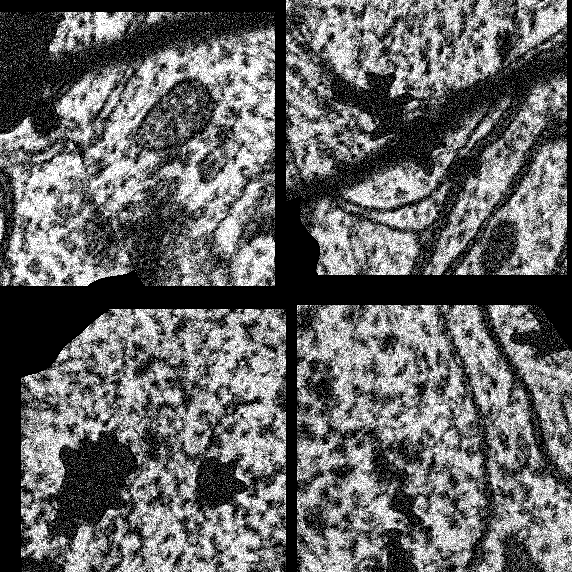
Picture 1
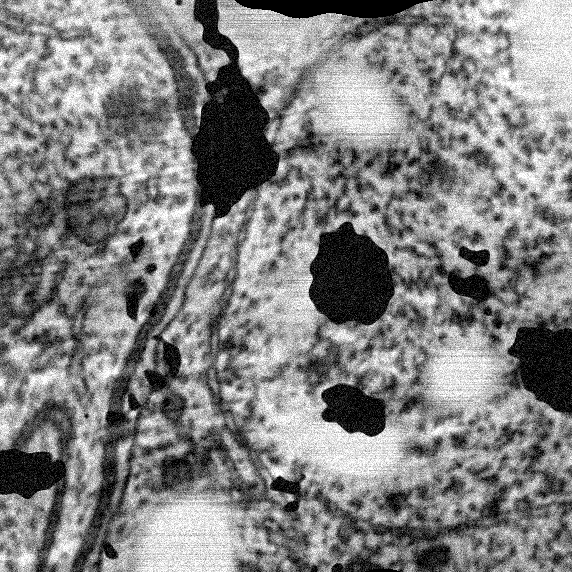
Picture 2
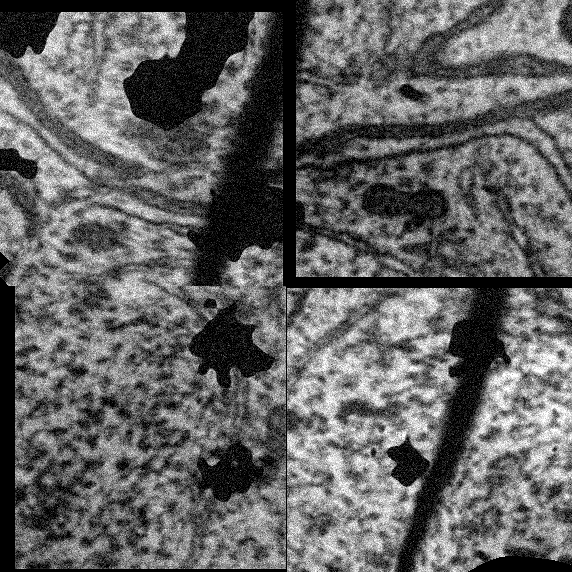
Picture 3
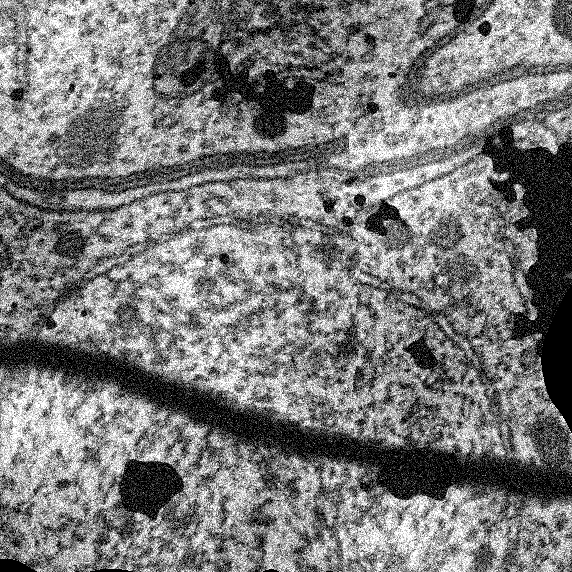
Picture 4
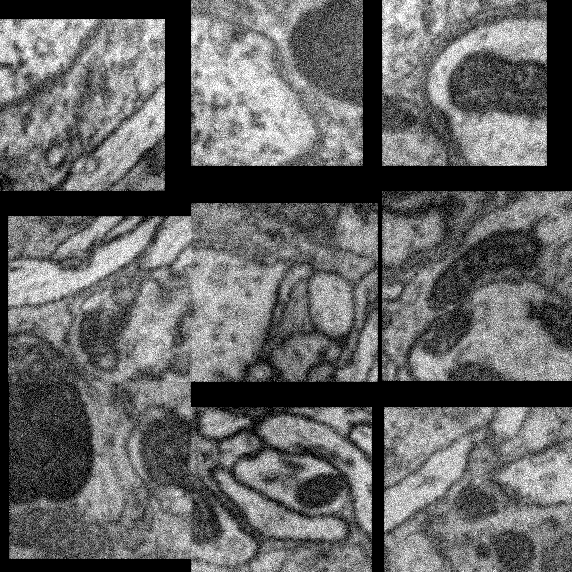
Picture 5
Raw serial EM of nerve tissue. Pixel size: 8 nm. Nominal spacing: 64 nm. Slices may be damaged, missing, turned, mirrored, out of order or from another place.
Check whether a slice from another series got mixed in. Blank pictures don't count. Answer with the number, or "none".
5

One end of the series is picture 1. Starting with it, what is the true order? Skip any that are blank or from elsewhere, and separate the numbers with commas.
1, 2, 4, 3

